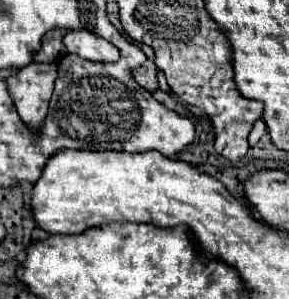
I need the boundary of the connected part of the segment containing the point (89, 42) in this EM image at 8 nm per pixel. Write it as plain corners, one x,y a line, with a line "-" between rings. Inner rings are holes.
87,28
77,30
77,32
67,32
63,38
63,44
67,46
69,52
75,52
85,60
109,60
111,62
119,58
119,50
111,42
95,36

